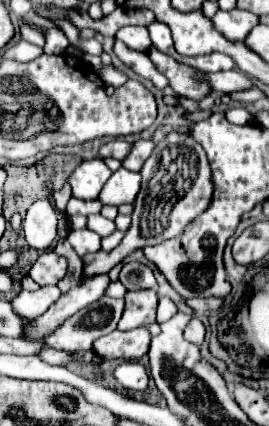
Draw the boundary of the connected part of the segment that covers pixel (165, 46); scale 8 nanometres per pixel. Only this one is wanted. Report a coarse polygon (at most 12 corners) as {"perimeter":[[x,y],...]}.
{"perimeter":[[160,20],[148,26],[152,44],[160,52],[184,64],[176,52],[168,24]]}

